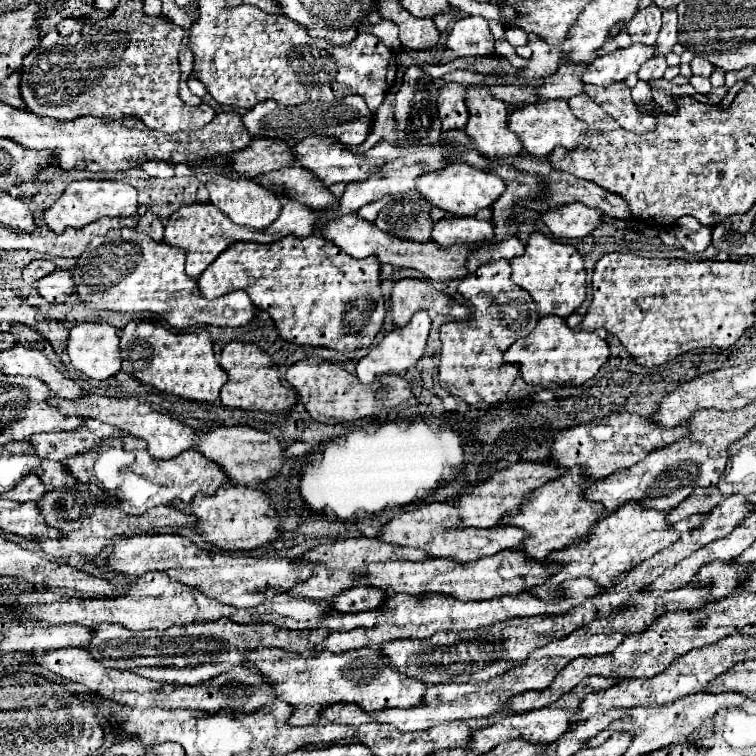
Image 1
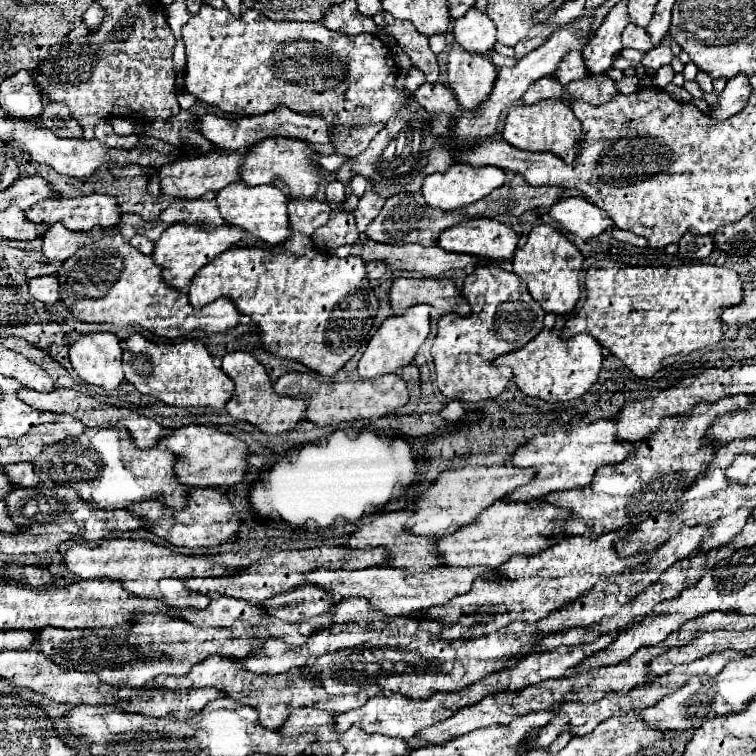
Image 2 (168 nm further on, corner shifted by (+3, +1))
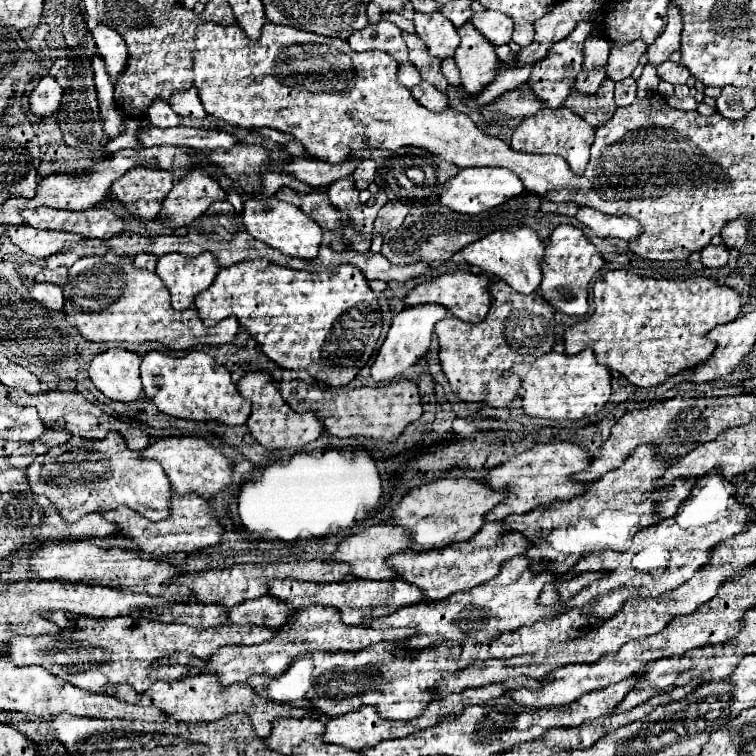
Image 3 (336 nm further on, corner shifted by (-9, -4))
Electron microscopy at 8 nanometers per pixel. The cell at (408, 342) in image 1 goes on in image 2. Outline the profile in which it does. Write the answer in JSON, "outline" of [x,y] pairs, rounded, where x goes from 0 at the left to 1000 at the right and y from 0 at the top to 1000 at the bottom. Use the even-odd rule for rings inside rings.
{"outline":[[[548,403],[532,417],[513,419],[503,435],[495,440],[495,446],[487,451],[487,459],[474,480],[474,493],[479,501],[495,501],[511,493],[524,493],[526,488],[537,485],[548,470],[553,467],[556,456],[569,440],[569,406],[566,403]]]}

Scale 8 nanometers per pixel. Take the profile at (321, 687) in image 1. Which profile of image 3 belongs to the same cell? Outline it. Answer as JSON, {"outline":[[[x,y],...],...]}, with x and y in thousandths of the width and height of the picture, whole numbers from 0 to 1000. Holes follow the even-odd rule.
{"outline":[[[262,892],[262,894],[249,894],[243,899],[235,902],[204,902],[190,918],[177,915],[172,907],[156,907],[143,913],[143,918],[156,921],[159,926],[169,929],[169,931],[183,931],[183,934],[206,934],[212,939],[217,939],[225,950],[230,950],[233,955],[278,955],[278,952],[288,952],[291,947],[299,947],[304,942],[328,942],[339,971],[352,976],[357,974],[360,966],[360,955],[365,950],[405,950],[413,947],[413,942],[407,937],[389,937],[384,931],[370,931],[362,926],[349,926],[344,923],[331,905],[307,905],[307,907],[294,907],[288,892]]]}

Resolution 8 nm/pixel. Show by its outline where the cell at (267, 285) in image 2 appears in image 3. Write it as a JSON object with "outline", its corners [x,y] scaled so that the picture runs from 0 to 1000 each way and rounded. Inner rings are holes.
{"outline":[[[352,341],[317,347],[291,354],[280,378],[259,394],[257,405],[272,431],[283,431],[299,418],[312,418],[360,479],[365,479],[370,487],[405,489],[415,503],[423,503],[439,513],[458,511],[474,495],[474,489],[492,471],[505,437],[505,415],[497,389],[487,378],[479,357],[466,349],[450,349],[444,357],[410,362],[368,352]]]}

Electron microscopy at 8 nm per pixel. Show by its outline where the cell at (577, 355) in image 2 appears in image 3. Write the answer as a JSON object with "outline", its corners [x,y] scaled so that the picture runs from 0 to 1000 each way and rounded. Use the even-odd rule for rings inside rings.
{"outline":[[[772,463],[759,471],[725,466],[709,474],[704,481],[680,481],[677,492],[685,495],[690,503],[690,540],[698,550],[730,556],[767,556],[796,542],[810,519],[810,495],[802,484],[791,481],[783,463]]]}

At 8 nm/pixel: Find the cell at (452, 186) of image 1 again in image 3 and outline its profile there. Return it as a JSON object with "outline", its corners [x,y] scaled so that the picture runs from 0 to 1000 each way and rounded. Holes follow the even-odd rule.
{"outline":[[[611,222],[603,233],[598,233],[587,243],[582,270],[598,275],[601,280],[635,283],[646,275],[667,270],[669,265],[675,265],[690,254],[693,254],[693,246],[688,243],[688,235],[683,235],[680,228],[675,228],[675,225],[667,225],[667,222]]]}

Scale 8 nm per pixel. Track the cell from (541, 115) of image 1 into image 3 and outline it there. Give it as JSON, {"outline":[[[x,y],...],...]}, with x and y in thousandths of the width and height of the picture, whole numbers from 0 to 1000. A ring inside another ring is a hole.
{"outline":[[[717,143],[712,151],[693,156],[680,177],[677,177],[677,188],[675,193],[683,201],[698,201],[698,204],[738,204],[743,206],[757,228],[762,230],[772,230],[778,209],[780,209],[780,193],[786,188],[786,169],[770,159],[767,153],[762,153],[759,148],[754,148],[751,143]]]}

